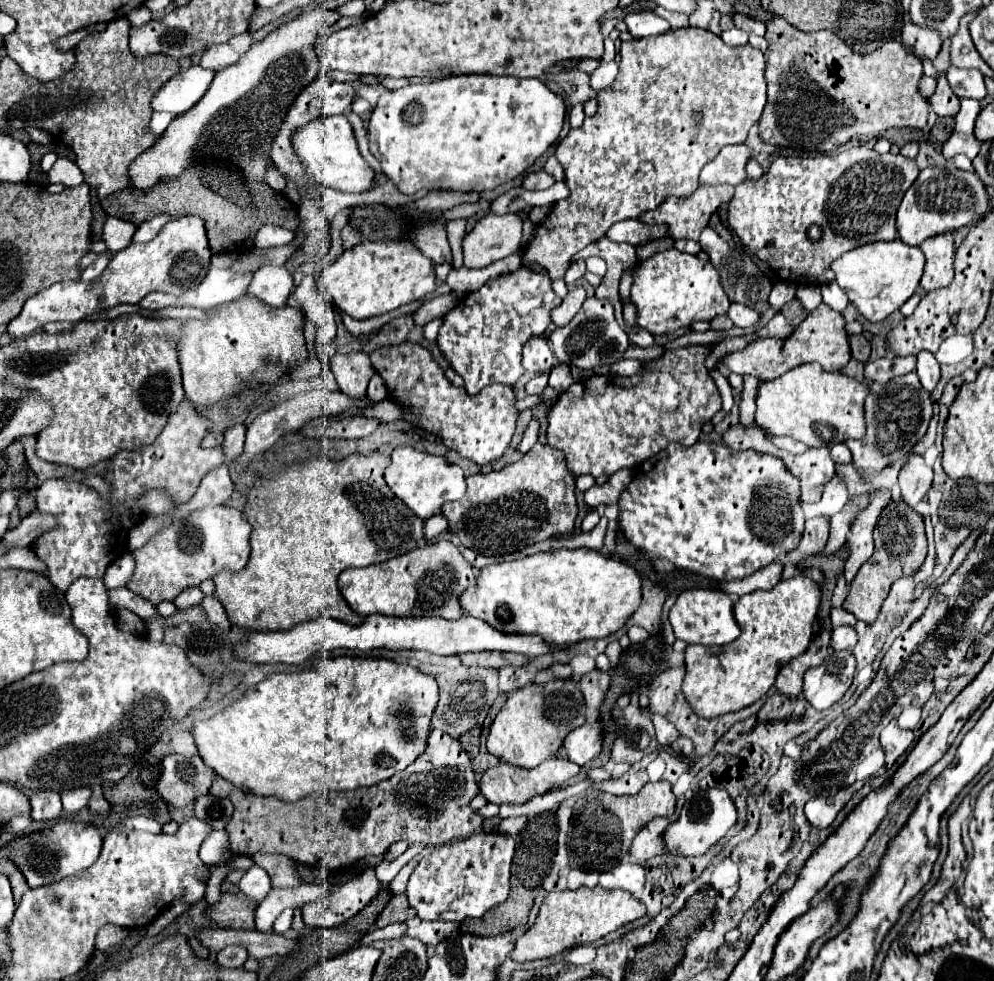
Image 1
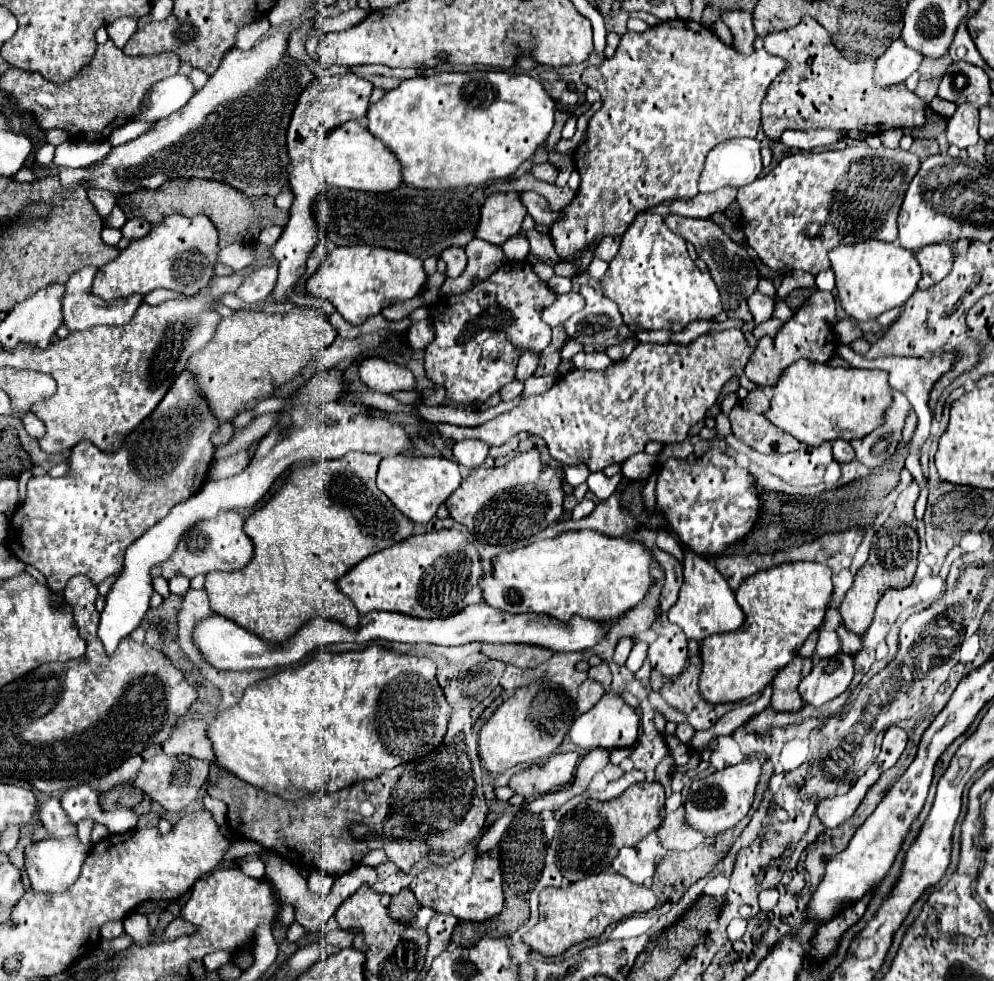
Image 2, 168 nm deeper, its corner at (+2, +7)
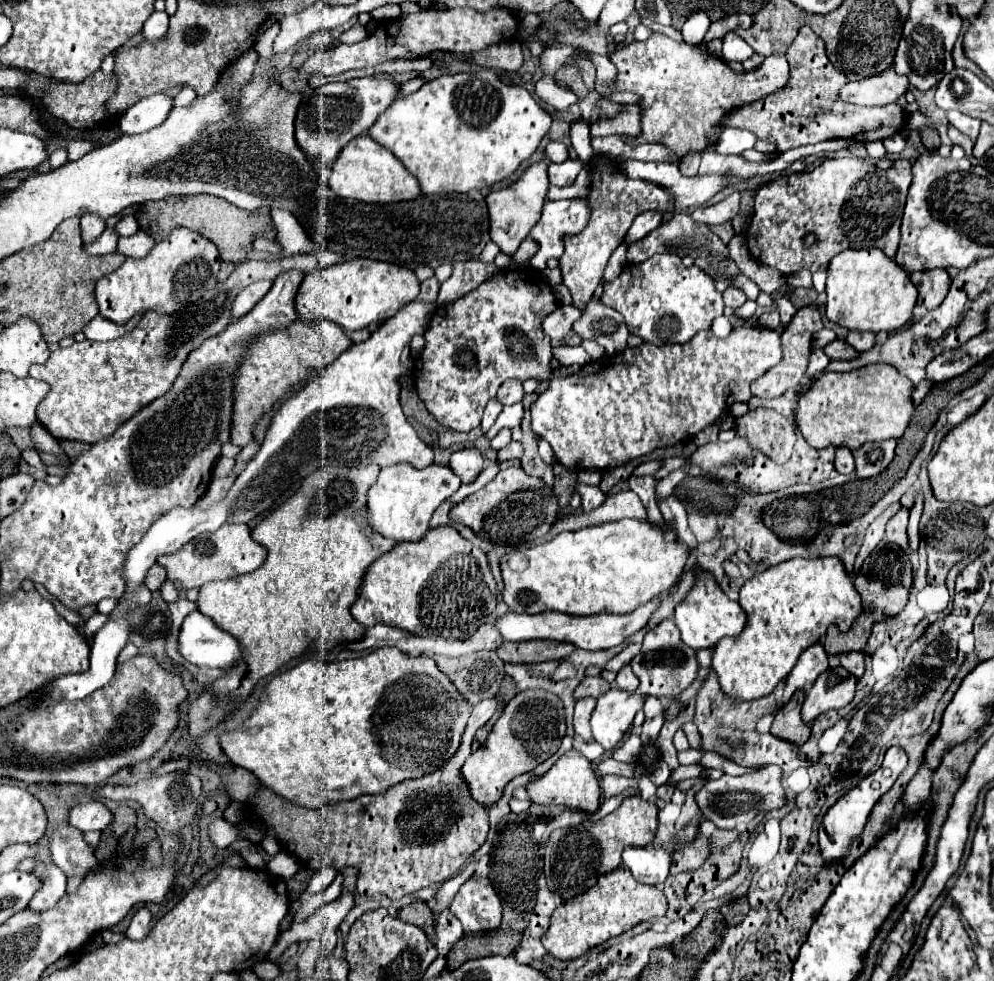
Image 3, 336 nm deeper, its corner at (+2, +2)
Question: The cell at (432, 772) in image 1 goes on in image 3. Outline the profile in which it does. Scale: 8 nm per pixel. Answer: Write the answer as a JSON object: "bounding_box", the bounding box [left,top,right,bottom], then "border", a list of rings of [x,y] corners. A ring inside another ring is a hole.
{"bounding_box":[249,699,497,899],"border":[[[485,699],[473,707],[457,753],[433,773],[419,779],[405,779],[377,795],[361,795],[321,809],[297,807],[273,795],[267,787],[259,787],[249,803],[251,817],[263,831],[273,829],[281,849],[295,855],[297,861],[311,871],[325,867],[337,871],[343,867],[357,867],[359,879],[355,891],[363,897],[385,893],[391,899],[401,899],[423,887],[443,883],[459,873],[471,855],[485,843],[489,831],[489,815],[483,805],[471,801],[461,767],[471,755],[475,731],[491,719],[497,707],[497,699]]]}

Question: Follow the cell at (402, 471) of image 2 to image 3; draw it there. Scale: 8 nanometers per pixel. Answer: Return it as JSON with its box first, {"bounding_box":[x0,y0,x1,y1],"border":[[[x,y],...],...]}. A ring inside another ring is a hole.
{"bounding_box":[369,463,459,541],"border":[[[401,463],[395,467],[383,467],[379,479],[371,485],[369,515],[375,531],[391,537],[395,541],[419,541],[429,531],[429,519],[435,509],[459,489],[459,477],[443,465],[429,465],[425,469],[415,469],[413,465]]]}

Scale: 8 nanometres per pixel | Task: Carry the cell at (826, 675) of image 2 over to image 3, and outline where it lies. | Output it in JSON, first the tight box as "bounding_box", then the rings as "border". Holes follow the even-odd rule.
{"bounding_box":[801,667,857,723],"border":[[[831,667],[823,671],[805,695],[801,717],[809,723],[827,709],[845,707],[855,695],[855,685],[857,677],[851,677],[851,673],[847,673],[843,667]]]}

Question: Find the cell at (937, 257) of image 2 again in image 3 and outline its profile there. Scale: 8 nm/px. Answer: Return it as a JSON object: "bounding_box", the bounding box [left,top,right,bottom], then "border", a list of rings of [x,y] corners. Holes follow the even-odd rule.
{"bounding_box":[911,269,951,311],"border":[[[931,269],[927,273],[911,273],[911,281],[919,289],[919,303],[929,311],[939,307],[949,291],[951,277],[945,269]]]}

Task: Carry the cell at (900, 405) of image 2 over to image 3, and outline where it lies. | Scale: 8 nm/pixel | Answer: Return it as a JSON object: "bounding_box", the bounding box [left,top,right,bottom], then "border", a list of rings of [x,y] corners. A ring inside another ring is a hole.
{"bounding_box":[853,439,897,479],"border":[[[887,439],[887,441],[865,443],[859,449],[855,449],[853,451],[853,457],[857,463],[855,473],[863,479],[879,475],[891,463],[893,453],[895,453],[895,445],[897,445],[897,439]]]}

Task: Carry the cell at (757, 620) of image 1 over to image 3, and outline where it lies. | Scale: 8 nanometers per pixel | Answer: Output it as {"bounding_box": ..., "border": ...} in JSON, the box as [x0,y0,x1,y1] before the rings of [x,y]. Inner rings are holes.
{"bounding_box":[711,557,861,701],"border":[[[837,557],[789,559],[751,577],[751,581],[745,581],[739,591],[739,605],[747,613],[745,629],[737,637],[727,637],[715,645],[711,667],[717,673],[719,687],[723,689],[723,693],[727,693],[727,697],[735,697],[735,701],[751,701],[769,695],[777,687],[777,683],[781,683],[789,675],[799,655],[807,647],[817,643],[831,623],[837,623],[847,631],[861,611],[861,597]]]}

